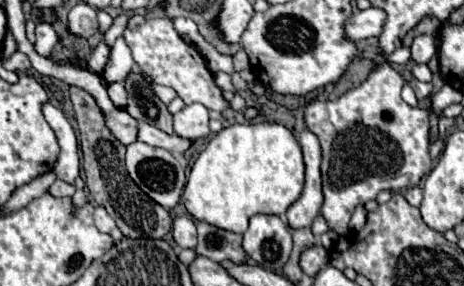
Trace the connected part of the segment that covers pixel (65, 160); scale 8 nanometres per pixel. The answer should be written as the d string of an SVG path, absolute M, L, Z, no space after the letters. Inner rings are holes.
M54 105L44 107L44 117L50 123L50 127L54 129L58 143L60 143L60 155L58 155L56 165L54 165L54 173L58 179L62 179L66 183L74 183L74 179L78 177L78 171L80 171L78 141L76 141L74 129L68 123L66 115Z

